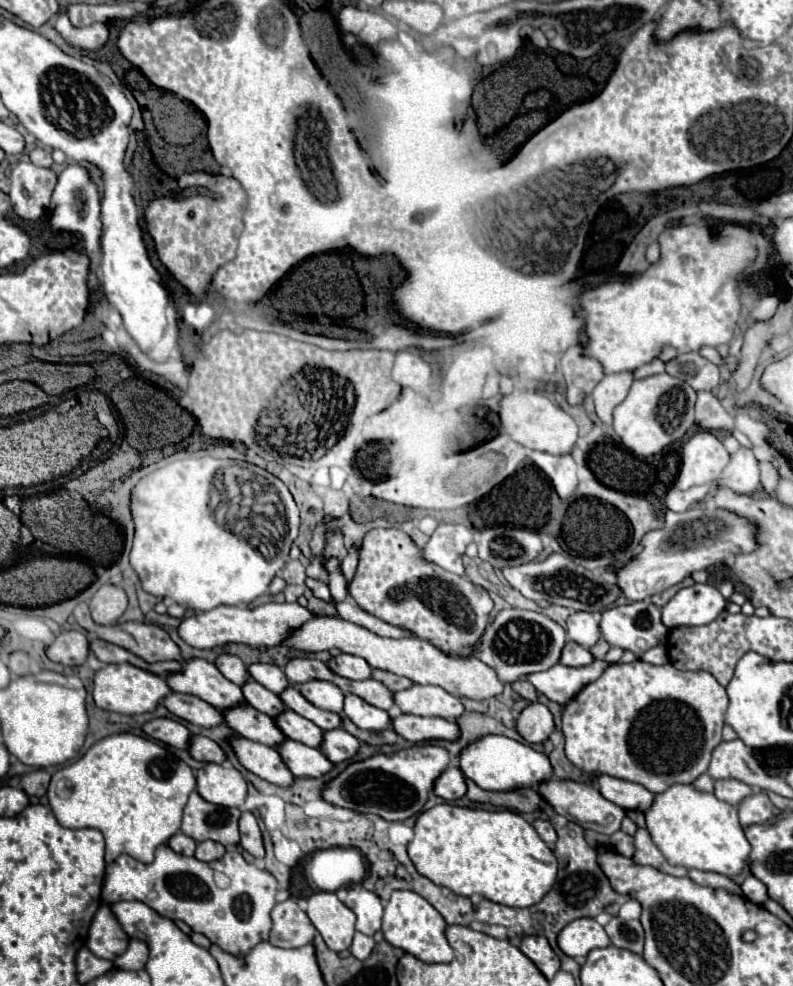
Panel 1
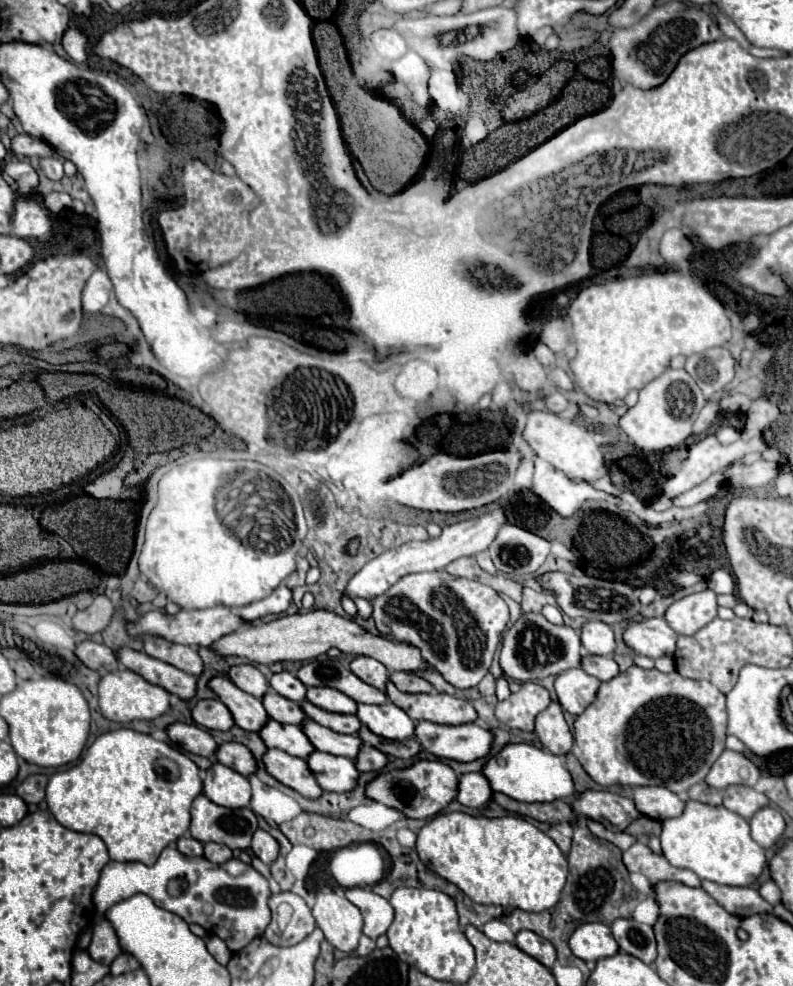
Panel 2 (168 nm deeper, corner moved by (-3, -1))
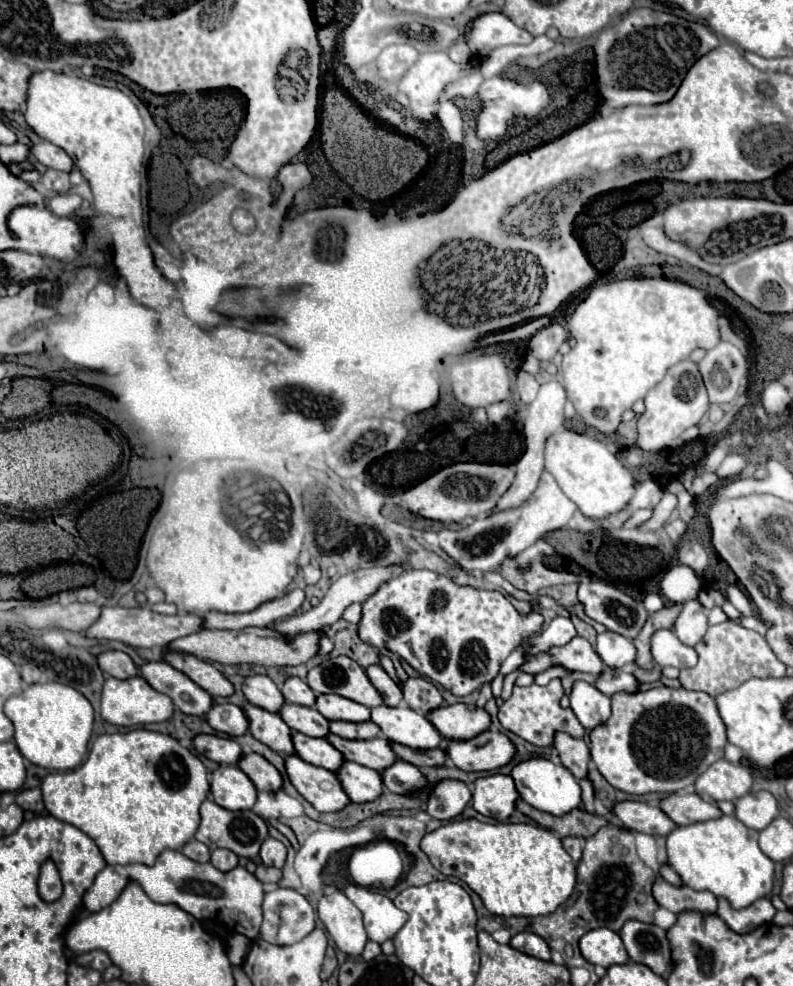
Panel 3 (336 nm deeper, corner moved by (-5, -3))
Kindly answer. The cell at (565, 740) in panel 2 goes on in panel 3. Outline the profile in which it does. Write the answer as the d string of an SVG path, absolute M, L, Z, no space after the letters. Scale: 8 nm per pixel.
M555 732L553 736L553 746L559 752L561 764L573 772L573 776L579 780L579 786L583 790L583 808L591 814L595 814L593 806L593 786L587 780L587 760L589 760L589 748L583 740L573 738L565 732Z

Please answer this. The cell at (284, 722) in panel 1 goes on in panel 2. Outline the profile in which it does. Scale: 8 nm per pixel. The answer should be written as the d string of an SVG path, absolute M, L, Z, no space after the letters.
M313 720L305 722L305 726L301 726L307 734L307 738L313 742L313 746L319 752L327 752L327 754L335 754L335 756L345 756L349 760L357 760L359 750L363 748L363 740L359 736L345 736L345 734L337 734Z

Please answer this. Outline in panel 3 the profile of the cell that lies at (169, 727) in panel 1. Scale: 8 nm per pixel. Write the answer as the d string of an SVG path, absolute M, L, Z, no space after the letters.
M197 734L193 738L193 746L199 754L219 764L235 764L243 754L241 746L235 740L213 736L213 734Z

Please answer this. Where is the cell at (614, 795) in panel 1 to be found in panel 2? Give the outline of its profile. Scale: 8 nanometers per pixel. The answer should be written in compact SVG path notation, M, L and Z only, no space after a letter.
M639 786L635 788L635 806L641 814L661 822L679 816L685 808L685 800L661 786Z

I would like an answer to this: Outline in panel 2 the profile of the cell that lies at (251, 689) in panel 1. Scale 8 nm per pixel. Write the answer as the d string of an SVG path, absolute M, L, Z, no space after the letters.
M267 692L263 702L265 702L265 710L269 710L269 716L281 724L301 726L301 722L307 718L307 714L303 712L303 708L297 702L287 700L279 696L277 692Z

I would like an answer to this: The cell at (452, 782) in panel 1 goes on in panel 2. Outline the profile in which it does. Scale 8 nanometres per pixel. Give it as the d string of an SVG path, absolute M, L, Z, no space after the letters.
M473 772L473 774L463 774L459 778L459 792L457 792L457 800L463 806L469 808L477 808L477 810L485 810L487 804L493 800L493 788L489 784L489 780L485 778L483 772Z

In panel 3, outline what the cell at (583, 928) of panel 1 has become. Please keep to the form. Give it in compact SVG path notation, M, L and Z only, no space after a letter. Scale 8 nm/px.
M595 928L579 940L581 954L587 962L609 968L613 964L623 964L629 960L629 954L617 932L609 928Z

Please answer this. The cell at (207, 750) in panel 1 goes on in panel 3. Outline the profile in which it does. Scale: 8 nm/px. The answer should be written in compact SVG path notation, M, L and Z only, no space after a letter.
M249 752L243 754L237 762L237 766L249 776L249 780L255 784L257 790L267 790L267 792L275 792L281 788L283 780L281 774L277 772L277 768L273 764L269 764L261 754Z

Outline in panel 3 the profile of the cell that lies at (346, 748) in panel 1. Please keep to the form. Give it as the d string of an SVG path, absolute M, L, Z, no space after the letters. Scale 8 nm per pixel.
M397 760L395 764L391 764L391 768L385 768L381 772L381 780L391 792L397 792L397 794L407 794L425 784L423 774L413 764L403 760Z

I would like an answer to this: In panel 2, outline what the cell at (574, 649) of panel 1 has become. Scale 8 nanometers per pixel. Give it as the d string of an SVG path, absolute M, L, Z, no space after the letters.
M585 654L583 656L583 670L595 678L599 678L601 682L609 682L611 678L615 678L619 674L619 666L613 658L609 656L593 656L593 654Z

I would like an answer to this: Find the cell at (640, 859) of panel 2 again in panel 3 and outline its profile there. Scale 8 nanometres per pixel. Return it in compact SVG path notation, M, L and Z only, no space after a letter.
M661 876L655 878L653 898L659 906L679 914L681 910L697 910L713 914L717 910L717 898L713 892L699 892L687 886L673 886L665 882Z

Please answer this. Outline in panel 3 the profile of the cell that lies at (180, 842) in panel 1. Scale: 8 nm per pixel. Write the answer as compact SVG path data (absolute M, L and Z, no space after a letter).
M189 840L189 842L181 848L181 852L183 852L187 858L195 860L195 862L209 862L209 856L211 856L209 848L207 848L203 842L197 842L197 840Z

